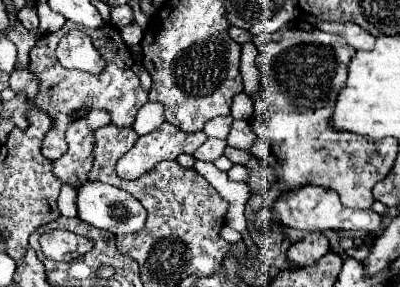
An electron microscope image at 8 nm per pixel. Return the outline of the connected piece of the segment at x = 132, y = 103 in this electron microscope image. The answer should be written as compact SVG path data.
M66 21L64 27L58 29L56 33L48 33L48 35L40 37L36 41L34 49L30 51L30 69L40 77L38 105L40 105L42 111L46 111L54 119L54 125L46 133L44 143L42 143L42 155L50 161L56 161L58 157L62 157L68 151L64 135L66 135L66 127L78 119L78 117L72 115L74 111L80 111L80 115L82 115L82 113L90 113L92 109L104 109L112 115L112 123L116 127L132 127L138 109L144 103L148 103L148 93L140 87L140 79L132 71L134 61L132 61L130 49L126 47L126 43L120 37L118 27L104 27L104 29L98 29L98 31L88 29L86 31L90 35L94 47L98 49L98 53L106 61L106 67L100 75L64 69L56 59L56 45L62 39L62 35L66 35L72 29L82 29L82 27Z

